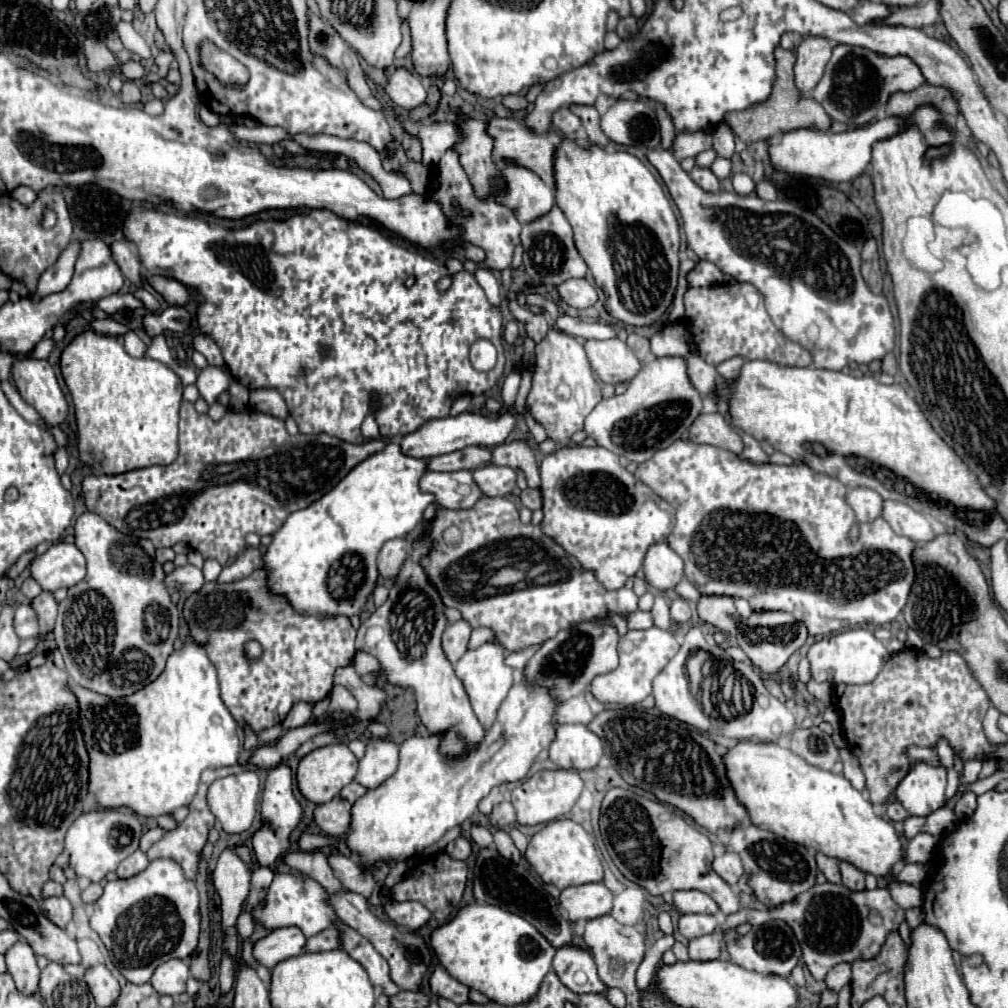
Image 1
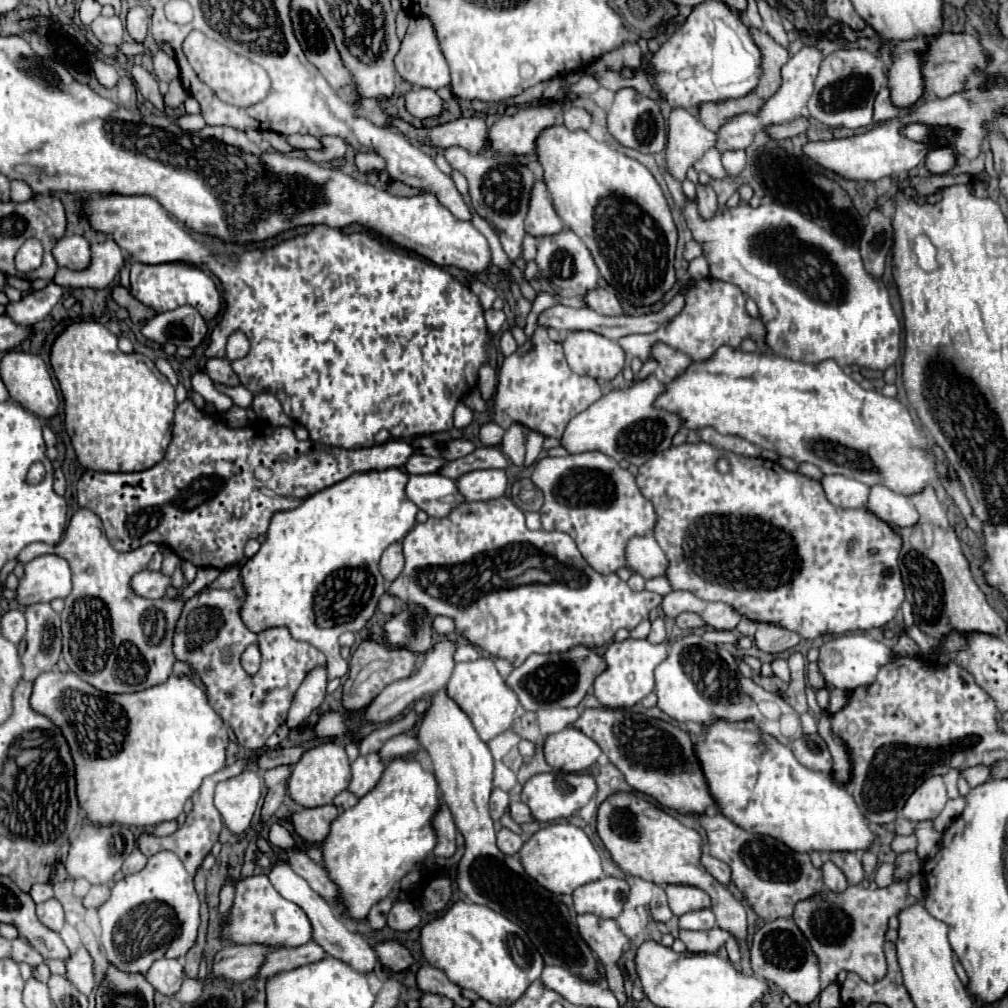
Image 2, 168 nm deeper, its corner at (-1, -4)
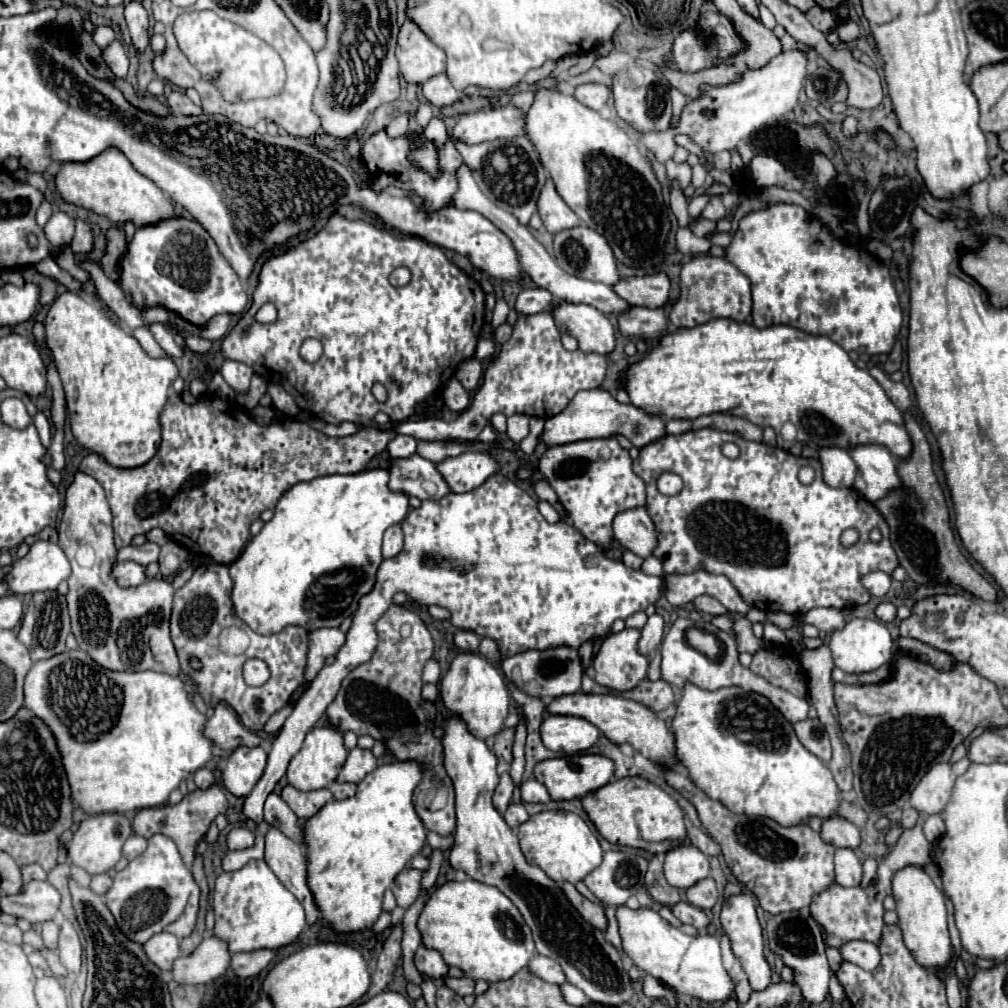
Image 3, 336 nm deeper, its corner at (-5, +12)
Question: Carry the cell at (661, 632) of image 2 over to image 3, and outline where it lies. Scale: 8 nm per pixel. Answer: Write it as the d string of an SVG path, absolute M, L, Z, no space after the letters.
M654 614L648 618L646 626L640 632L638 652L642 656L650 656L658 648L658 644L662 642L662 638L664 638L664 620L662 620L662 616Z

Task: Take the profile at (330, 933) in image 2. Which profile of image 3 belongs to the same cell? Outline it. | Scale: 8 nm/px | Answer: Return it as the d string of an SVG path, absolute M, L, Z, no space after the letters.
M270 826L266 834L264 860L278 880L300 900L306 910L306 920L310 924L318 922L320 912L306 884L306 856L302 846L284 836L276 826Z

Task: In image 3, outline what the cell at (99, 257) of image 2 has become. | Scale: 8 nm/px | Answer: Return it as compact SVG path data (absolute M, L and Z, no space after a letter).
M76 218L74 222L76 222L76 244L74 244L74 238L72 238L70 246L72 246L72 250L76 254L86 254L86 252L92 250L92 232L90 232L90 226L84 220L80 220L80 218Z

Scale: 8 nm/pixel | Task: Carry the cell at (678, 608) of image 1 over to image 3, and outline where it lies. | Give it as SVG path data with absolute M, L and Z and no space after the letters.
M698 596L698 598L694 598L694 608L696 610L702 610L702 612L708 612L708 614L726 614L728 610L714 598L714 596Z

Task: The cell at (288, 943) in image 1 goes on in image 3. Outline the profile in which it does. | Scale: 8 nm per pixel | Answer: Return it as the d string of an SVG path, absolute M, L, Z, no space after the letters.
M210 936L192 954L174 960L172 976L178 984L208 984L220 978L228 970L228 964L228 944Z

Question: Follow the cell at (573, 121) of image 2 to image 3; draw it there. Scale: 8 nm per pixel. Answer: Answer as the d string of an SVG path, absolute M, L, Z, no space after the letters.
M590 82L590 84L580 84L574 92L576 100L580 100L582 104L586 104L588 108L594 108L594 110L602 110L608 102L608 96L610 96L610 88L604 86L604 84L596 84L596 82Z

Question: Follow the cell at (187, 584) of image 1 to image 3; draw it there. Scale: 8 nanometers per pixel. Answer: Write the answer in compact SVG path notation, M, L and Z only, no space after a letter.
M118 562L118 564L114 564L112 578L122 588L138 586L138 584L142 584L142 582L148 580L146 574L144 574L144 566L138 564L138 562Z

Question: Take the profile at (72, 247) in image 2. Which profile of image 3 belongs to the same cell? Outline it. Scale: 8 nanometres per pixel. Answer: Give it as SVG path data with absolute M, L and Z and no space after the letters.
M54 210L54 214L50 216L50 220L44 226L44 234L46 234L48 242L54 248L62 248L62 246L66 246L66 244L72 242L74 220L68 214L64 214L60 210Z

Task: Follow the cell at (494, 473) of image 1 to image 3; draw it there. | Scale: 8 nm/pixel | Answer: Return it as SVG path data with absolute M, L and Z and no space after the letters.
M468 450L468 452L462 452L460 456L438 462L436 470L450 486L450 492L464 494L478 488L494 472L498 472L498 464L490 454Z

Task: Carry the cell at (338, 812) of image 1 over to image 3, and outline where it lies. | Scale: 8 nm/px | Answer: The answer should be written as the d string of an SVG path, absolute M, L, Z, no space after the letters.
M284 786L282 794L284 802L292 808L292 812L298 818L310 818L314 816L326 802L332 800L332 792L328 788L320 788L320 790L310 790L310 792L300 792L294 786Z

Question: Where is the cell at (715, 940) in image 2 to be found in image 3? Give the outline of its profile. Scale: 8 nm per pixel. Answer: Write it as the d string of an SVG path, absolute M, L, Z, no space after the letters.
M678 902L672 908L672 914L682 922L682 924L692 924L696 926L698 930L704 930L708 926L708 916L700 910L700 908L694 908L692 904L688 902Z

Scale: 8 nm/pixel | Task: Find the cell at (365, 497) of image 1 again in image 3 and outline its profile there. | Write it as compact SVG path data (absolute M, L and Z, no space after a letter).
M376 468L376 470L364 470L358 474L334 474L334 476L322 476L322 478L314 478L310 482L300 482L296 486L292 486L278 502L276 510L274 510L274 518L270 522L264 524L264 528L260 530L260 534L256 534L244 548L242 556L230 564L230 578L234 582L232 586L232 606L236 616L246 622L254 632L258 634L276 634L286 626L302 626L306 630L318 630L318 628L338 628L340 622L346 616L352 616L358 608L358 600L370 592L370 588L374 588L374 580L376 580L376 570L380 566L382 558L382 534L386 528L400 524L408 514L408 496L402 492L390 492L388 490L388 470L384 468Z

